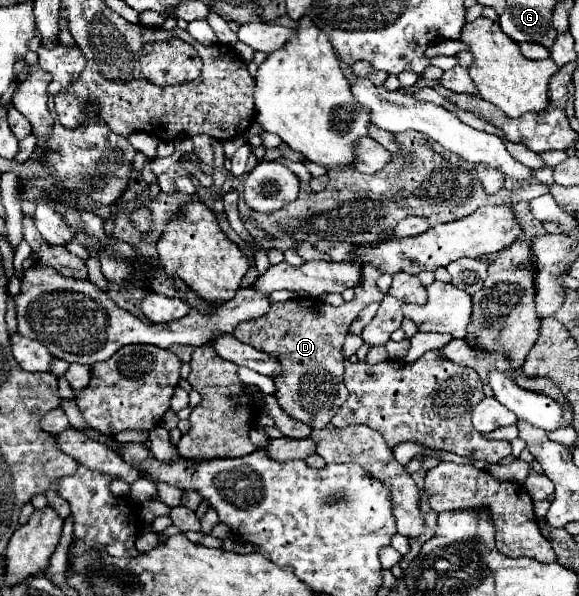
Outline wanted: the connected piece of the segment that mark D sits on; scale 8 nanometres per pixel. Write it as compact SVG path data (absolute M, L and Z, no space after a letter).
M372 266L362 268L360 286L356 286L356 298L334 308L316 298L292 298L286 302L274 302L268 314L252 320L244 320L234 328L234 336L254 346L256 350L274 356L282 366L282 372L274 376L276 400L280 408L294 420L300 420L312 428L324 428L336 410L346 402L348 390L342 382L344 358L342 344L348 334L348 326L356 316L372 302L380 302L384 294L376 288L378 270Z

